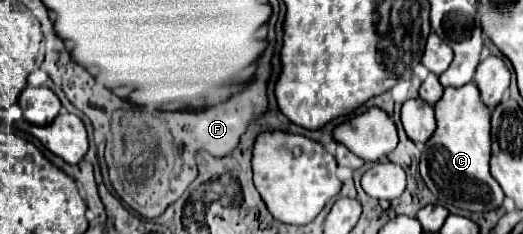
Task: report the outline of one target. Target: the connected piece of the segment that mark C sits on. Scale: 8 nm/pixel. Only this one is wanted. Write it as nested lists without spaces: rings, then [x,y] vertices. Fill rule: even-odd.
[[[469,81],[463,87],[445,87],[441,99],[435,105],[435,117],[437,129],[429,143],[423,145],[419,163],[423,181],[431,193],[437,195],[439,203],[455,205],[467,211],[487,211],[501,207],[503,191],[489,173],[491,111],[485,107],[485,103],[481,103],[475,81]]]

